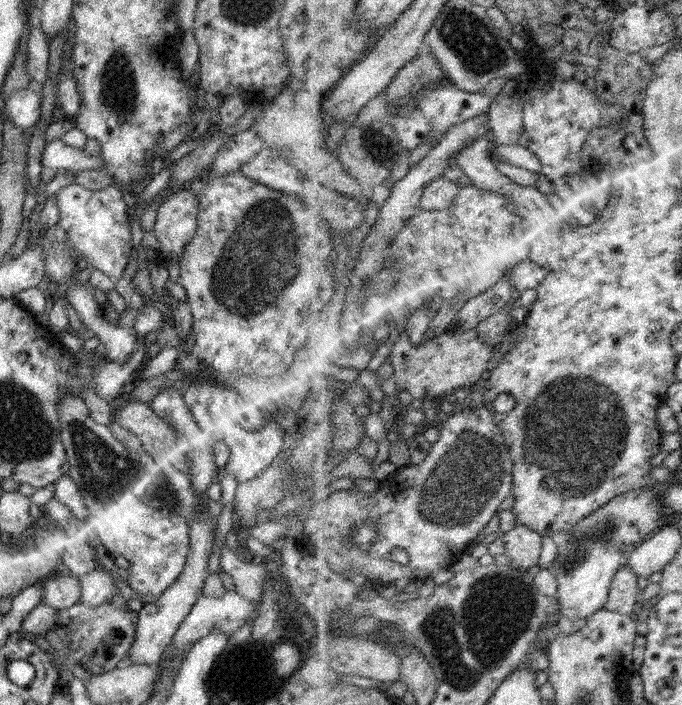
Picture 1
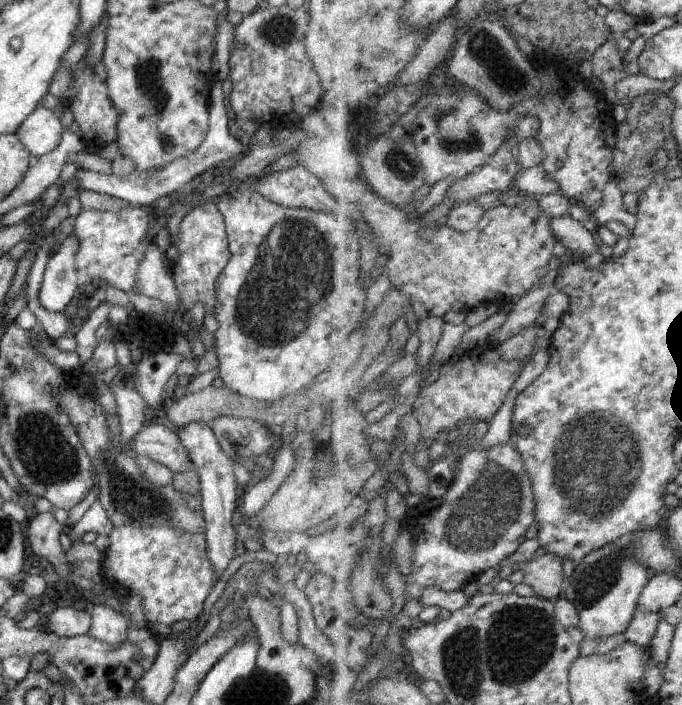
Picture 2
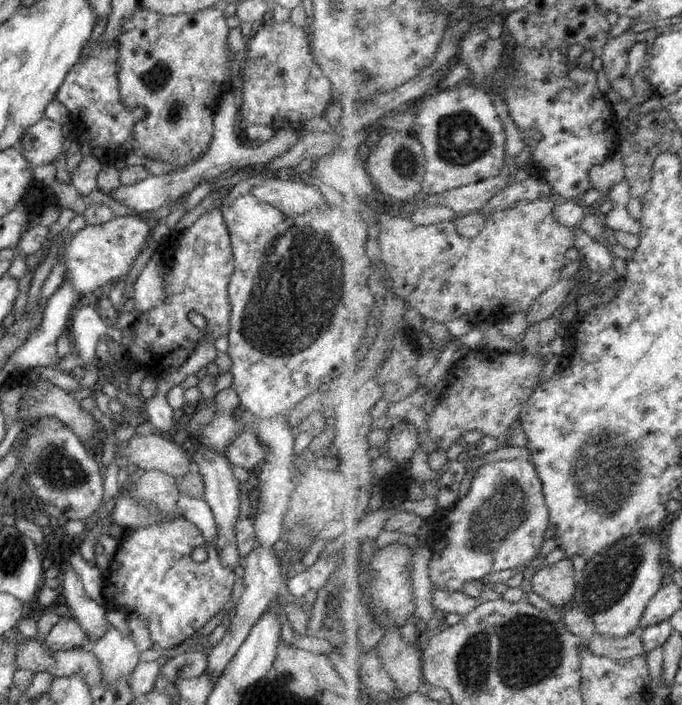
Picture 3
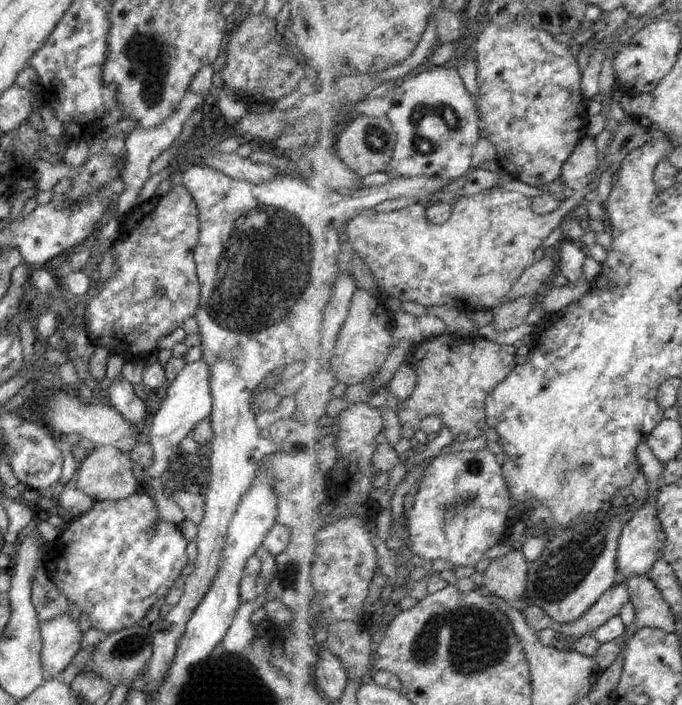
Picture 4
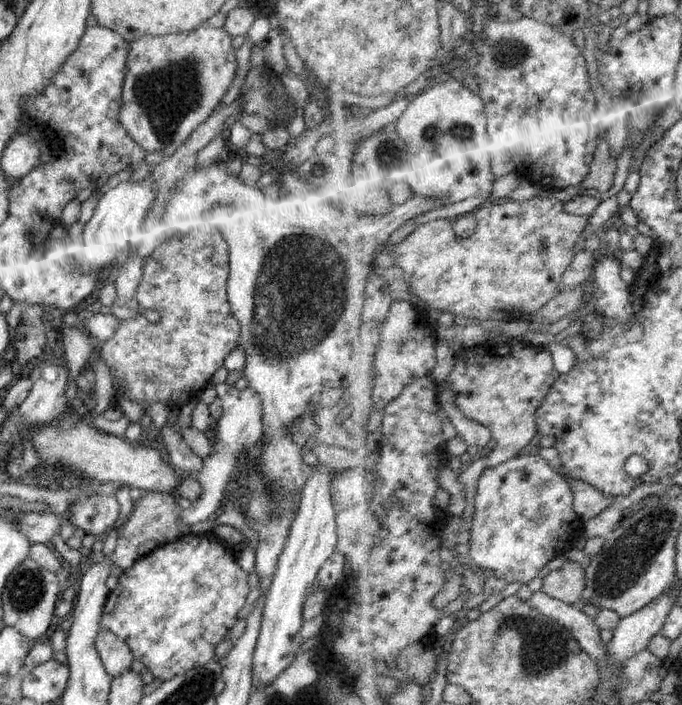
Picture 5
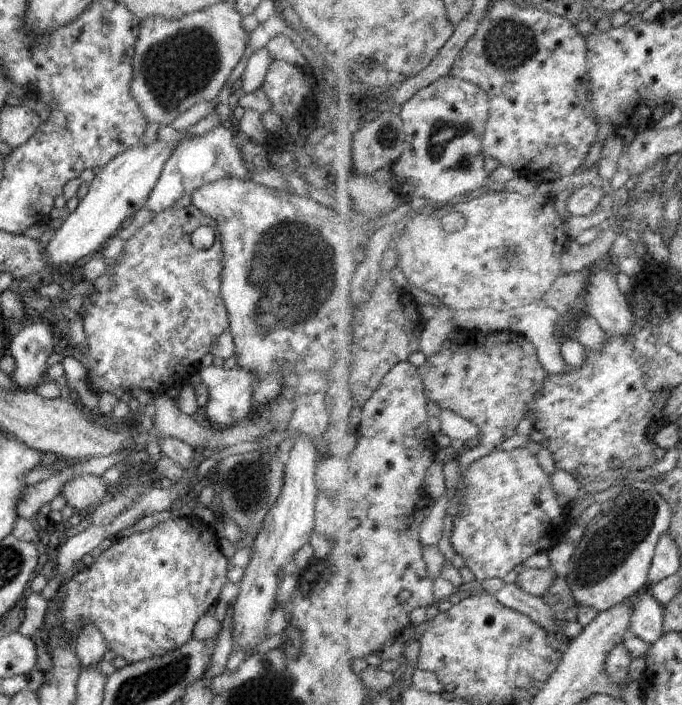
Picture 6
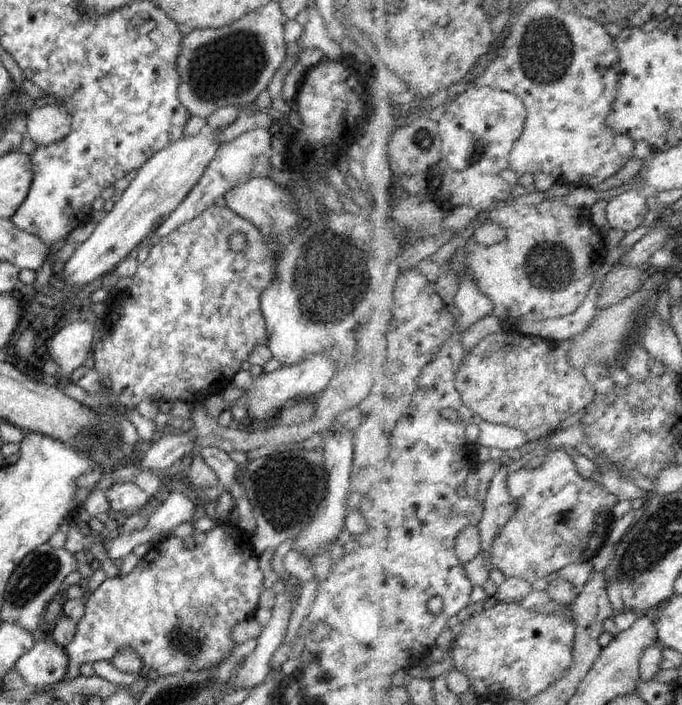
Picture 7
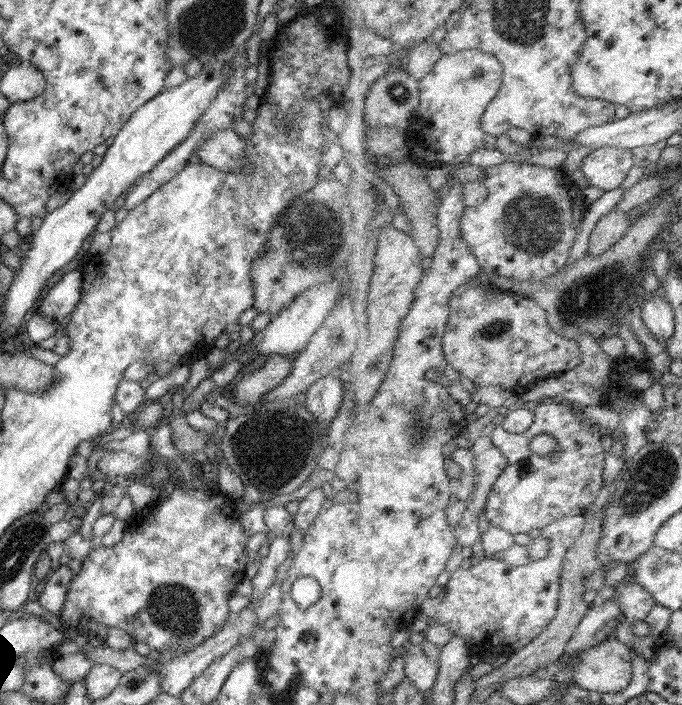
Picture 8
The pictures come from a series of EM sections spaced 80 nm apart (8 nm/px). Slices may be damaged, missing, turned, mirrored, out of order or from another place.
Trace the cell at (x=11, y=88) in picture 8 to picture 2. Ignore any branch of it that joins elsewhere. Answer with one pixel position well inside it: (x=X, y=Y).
(x=42, y=130)

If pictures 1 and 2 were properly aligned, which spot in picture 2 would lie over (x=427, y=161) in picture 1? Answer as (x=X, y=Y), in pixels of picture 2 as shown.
(x=455, y=185)

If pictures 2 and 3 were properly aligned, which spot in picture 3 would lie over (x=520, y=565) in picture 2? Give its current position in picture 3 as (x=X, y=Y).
(x=530, y=573)

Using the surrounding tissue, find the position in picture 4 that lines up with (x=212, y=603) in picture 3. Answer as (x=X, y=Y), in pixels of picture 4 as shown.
(x=165, y=579)

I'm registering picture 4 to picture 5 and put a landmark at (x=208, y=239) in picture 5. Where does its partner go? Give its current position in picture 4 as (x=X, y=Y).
(x=179, y=206)

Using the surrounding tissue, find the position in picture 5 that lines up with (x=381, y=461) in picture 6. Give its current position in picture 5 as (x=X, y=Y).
(x=400, y=473)

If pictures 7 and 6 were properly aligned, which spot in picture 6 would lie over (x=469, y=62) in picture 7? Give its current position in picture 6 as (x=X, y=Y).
(x=431, y=55)

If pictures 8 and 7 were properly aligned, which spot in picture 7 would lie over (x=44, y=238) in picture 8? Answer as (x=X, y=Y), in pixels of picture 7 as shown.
(x=64, y=272)

